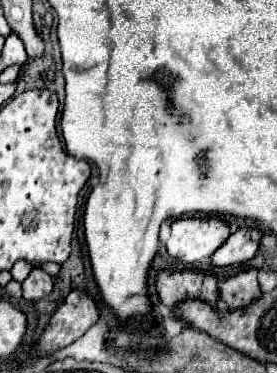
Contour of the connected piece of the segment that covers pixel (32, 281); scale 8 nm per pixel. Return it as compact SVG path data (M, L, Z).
M35 268L23 280L23 298L25 300L39 300L39 298L51 294L51 290L53 290L53 278L39 268Z

